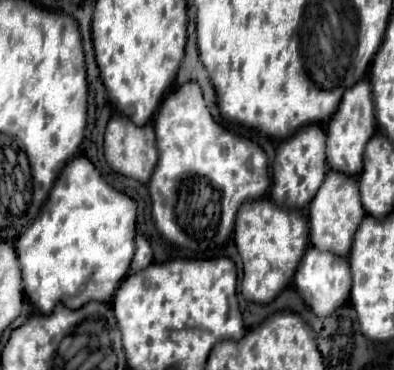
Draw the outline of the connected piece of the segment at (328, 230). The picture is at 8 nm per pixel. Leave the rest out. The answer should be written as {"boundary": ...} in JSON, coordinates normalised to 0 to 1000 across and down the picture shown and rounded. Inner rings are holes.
{"boundary":[[[830,465],[820,503],[810,508],[805,535],[784,551],[784,605],[789,605],[789,659],[805,676],[830,676],[876,697],[891,681],[896,638],[911,616],[911,600],[926,589],[926,568],[911,535],[906,481],[876,476],[865,465]]]}

